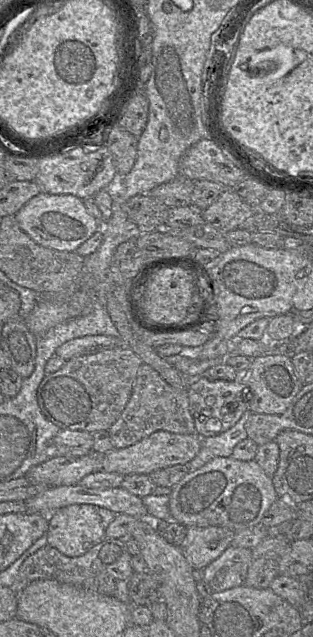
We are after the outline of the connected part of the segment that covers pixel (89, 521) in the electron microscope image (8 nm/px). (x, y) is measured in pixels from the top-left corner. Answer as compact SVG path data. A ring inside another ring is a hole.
M72 504L60 508L48 515L47 545L67 557L82 556L106 538L106 529L116 515L109 509L91 504Z

